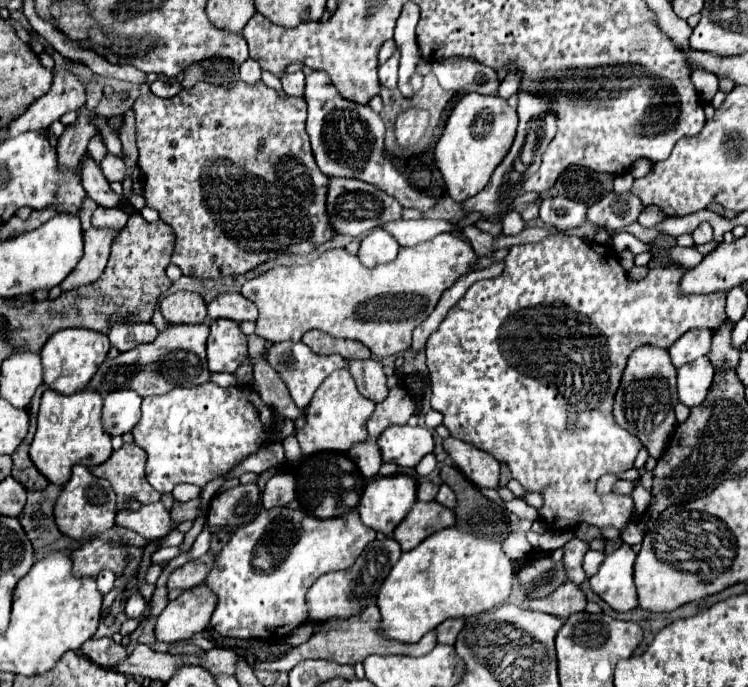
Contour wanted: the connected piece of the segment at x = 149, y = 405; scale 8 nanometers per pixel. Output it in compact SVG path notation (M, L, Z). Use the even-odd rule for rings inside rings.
M213 382L195 388L173 388L163 396L143 398L143 416L131 430L135 444L147 452L147 482L161 494L171 492L177 484L195 484L203 488L209 480L227 474L235 464L251 456L269 438L273 410L259 398L251 386L221 388Z

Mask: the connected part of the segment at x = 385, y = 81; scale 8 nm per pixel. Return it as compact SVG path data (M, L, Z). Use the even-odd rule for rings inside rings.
M399 50L379 66L379 80L385 88L397 88L397 66L399 66Z

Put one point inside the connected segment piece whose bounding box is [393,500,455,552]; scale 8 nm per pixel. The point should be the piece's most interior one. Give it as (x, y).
(425, 518)

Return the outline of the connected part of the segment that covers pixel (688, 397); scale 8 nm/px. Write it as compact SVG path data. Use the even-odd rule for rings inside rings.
M701 356L701 358L681 366L677 370L679 400L689 408L699 406L709 392L713 374L715 374L715 368L707 356Z

